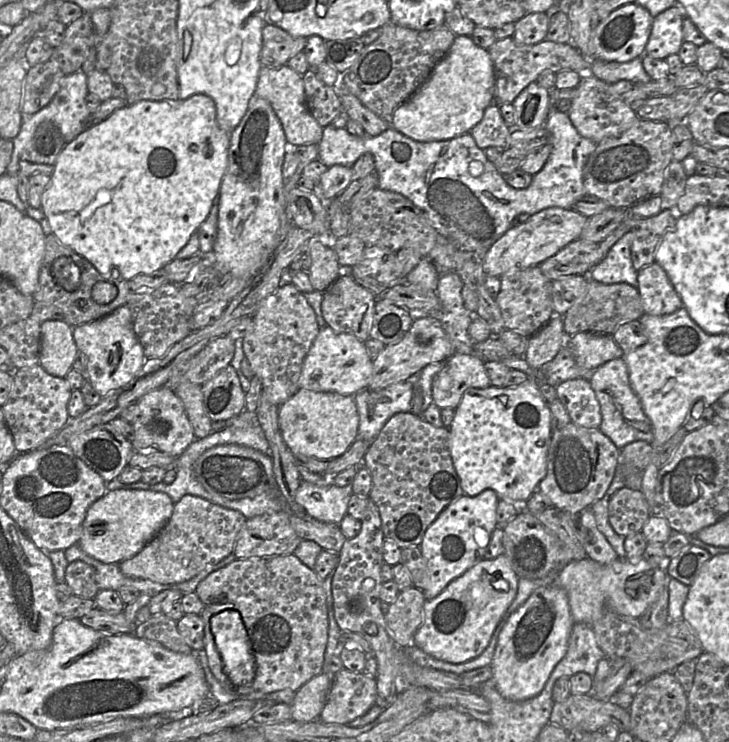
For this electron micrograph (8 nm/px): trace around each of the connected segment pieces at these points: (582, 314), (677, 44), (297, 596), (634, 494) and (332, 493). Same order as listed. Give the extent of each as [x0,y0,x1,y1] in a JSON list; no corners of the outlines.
[[562,277,644,336],[645,5,684,59],[195,554,328,694],[609,487,650,537],[295,480,352,525]]

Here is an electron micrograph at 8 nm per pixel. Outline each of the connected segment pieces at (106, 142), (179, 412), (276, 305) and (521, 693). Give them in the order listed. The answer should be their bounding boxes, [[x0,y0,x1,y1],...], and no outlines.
[[41,94,231,280],[130,385,196,457],[243,282,319,405],[492,585,575,701]]

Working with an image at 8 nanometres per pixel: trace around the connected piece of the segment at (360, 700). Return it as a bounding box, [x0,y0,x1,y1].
[318,668,376,725]

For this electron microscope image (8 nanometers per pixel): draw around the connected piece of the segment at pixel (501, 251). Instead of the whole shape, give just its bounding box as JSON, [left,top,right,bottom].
[482,208,588,278]

